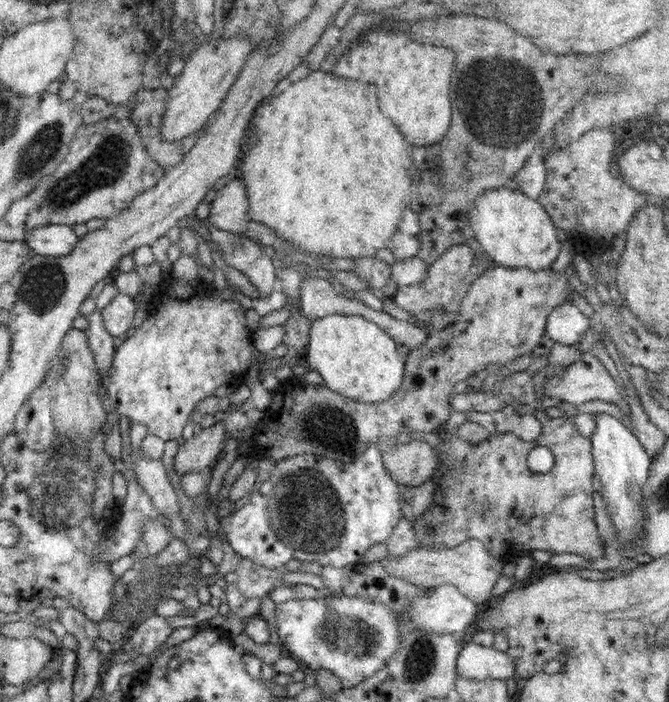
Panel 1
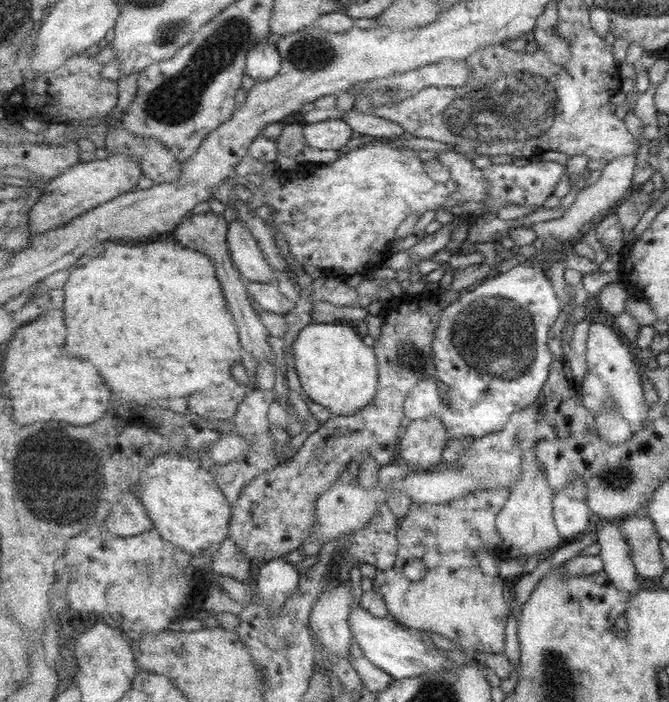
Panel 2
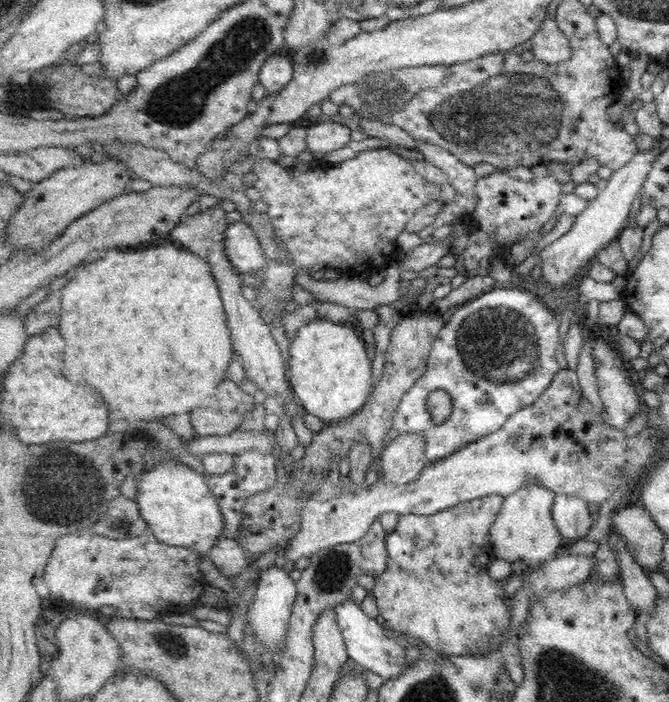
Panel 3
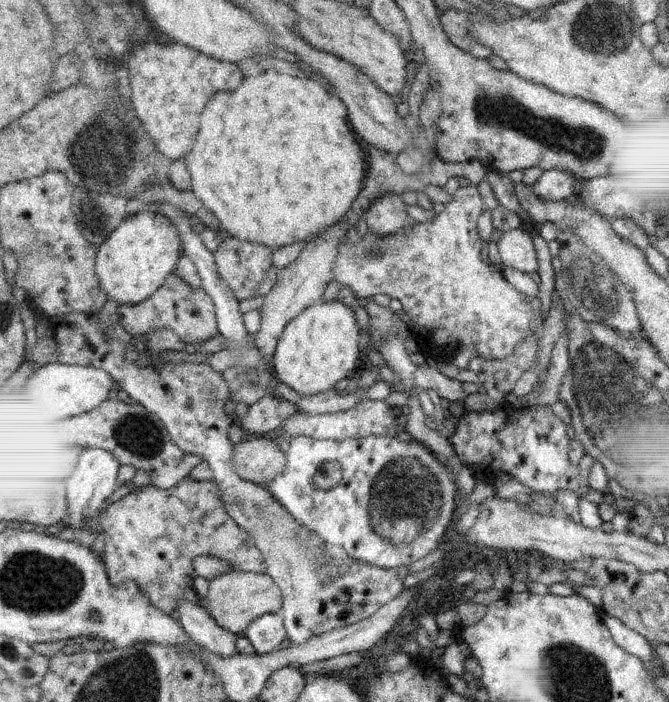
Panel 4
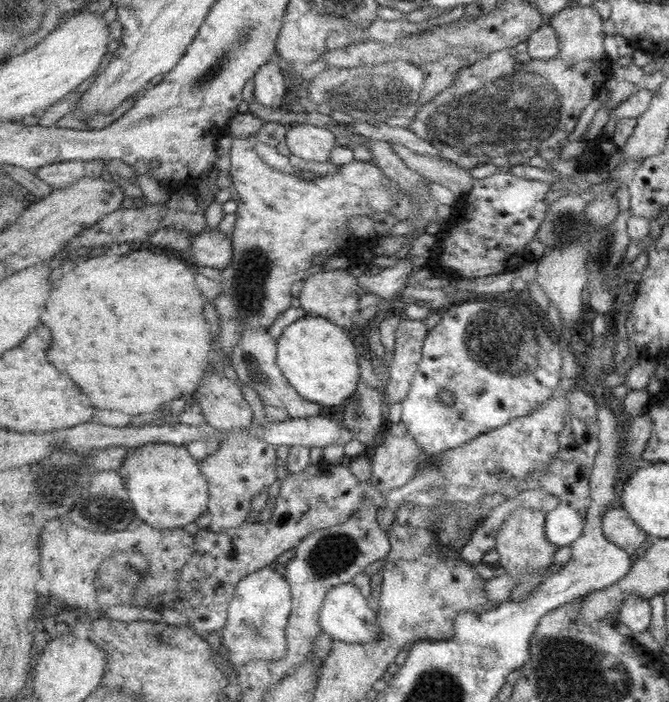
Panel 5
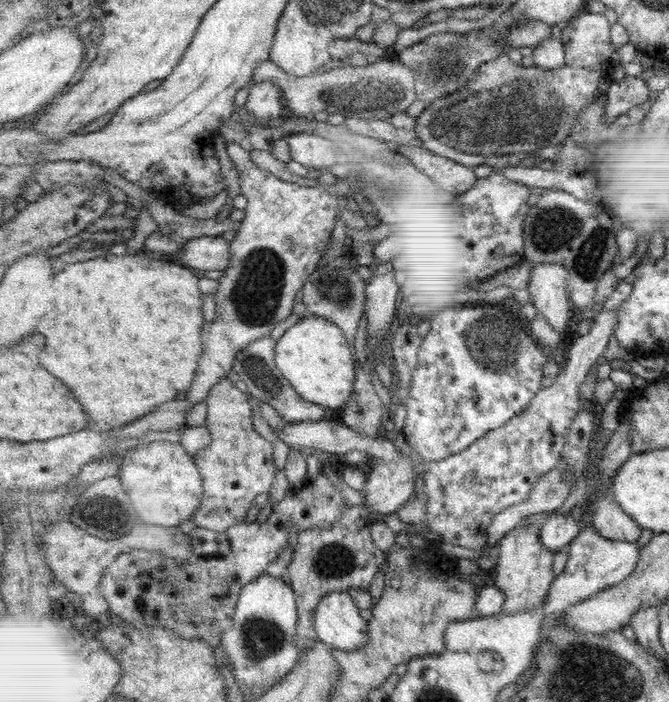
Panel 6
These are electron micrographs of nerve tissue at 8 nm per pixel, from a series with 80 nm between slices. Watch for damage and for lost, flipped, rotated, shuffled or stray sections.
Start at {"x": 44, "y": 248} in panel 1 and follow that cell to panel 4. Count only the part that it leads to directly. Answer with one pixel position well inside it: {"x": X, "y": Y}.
{"x": 555, "y": 185}

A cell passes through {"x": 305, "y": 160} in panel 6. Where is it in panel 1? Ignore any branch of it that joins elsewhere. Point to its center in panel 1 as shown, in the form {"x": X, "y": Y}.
{"x": 118, "y": 318}

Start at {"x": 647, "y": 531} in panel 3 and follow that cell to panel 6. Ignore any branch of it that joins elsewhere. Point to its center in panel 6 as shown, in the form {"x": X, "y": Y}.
{"x": 609, "y": 517}

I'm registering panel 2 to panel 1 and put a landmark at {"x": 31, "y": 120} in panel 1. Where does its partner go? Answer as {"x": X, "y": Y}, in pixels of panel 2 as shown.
{"x": 146, "y": 16}

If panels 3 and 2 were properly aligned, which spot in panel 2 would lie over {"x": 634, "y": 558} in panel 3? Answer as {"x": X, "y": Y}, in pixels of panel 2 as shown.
{"x": 626, "y": 562}

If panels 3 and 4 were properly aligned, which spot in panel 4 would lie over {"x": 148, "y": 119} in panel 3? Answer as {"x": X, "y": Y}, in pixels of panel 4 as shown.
{"x": 470, "y": 91}

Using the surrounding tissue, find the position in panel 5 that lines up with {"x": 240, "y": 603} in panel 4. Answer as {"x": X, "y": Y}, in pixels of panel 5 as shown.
{"x": 529, "y": 532}

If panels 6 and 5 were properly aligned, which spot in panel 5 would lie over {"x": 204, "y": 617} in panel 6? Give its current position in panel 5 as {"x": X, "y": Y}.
{"x": 192, "y": 614}

